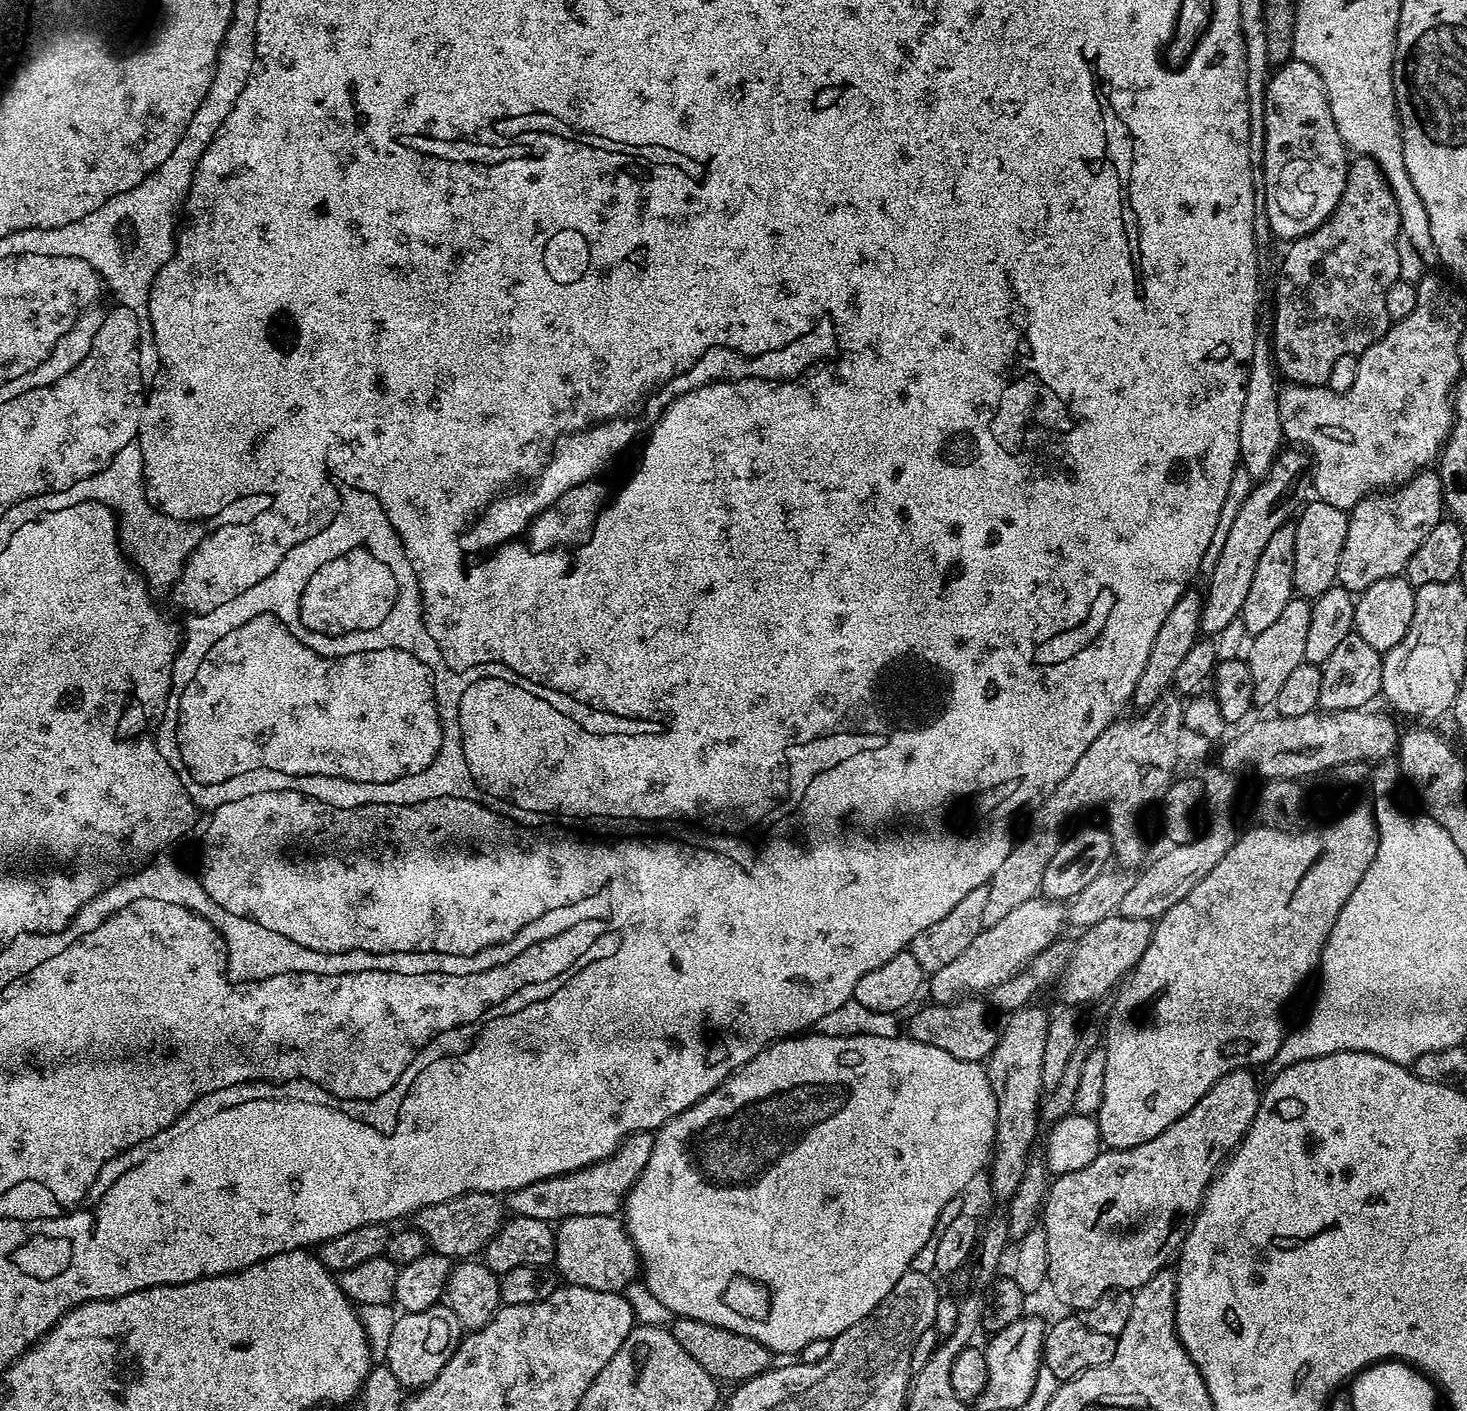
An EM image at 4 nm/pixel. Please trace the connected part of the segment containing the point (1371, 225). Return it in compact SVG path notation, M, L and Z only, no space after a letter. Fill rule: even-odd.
M1357 155L1349 163L1346 174L1346 186L1342 190L1342 198L1338 206L1332 212L1332 217L1322 226L1318 226L1310 234L1299 236L1287 245L1288 253L1284 256L1284 261L1280 264L1280 277L1276 280L1276 321L1272 324L1272 348L1276 351L1276 364L1280 367L1279 375L1285 381L1294 384L1318 384L1327 385L1330 378L1330 366L1334 366L1334 358L1342 358L1342 354L1356 356L1368 349L1371 344L1378 342L1388 332L1390 321L1386 314L1386 290L1395 280L1400 279L1398 260L1398 238L1400 236L1400 211L1398 202L1390 190L1390 186L1384 177L1384 171L1369 156Z

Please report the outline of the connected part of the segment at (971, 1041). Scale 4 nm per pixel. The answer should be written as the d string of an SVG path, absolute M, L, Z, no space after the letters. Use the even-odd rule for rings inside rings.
M961 998L950 1004L928 1002L925 1008L918 1009L906 1020L907 1035L923 1044L938 1046L938 1050L946 1050L946 1054L954 1054L954 1058L973 1062L987 1061L996 1045L998 1032L992 1029L992 1020L988 1017L989 1005L984 1005L980 1000L983 999Z

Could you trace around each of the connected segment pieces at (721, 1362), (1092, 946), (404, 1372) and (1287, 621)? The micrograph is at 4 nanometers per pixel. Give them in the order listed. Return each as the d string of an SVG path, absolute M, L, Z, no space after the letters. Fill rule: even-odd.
M677 1316L671 1321L670 1331L674 1342L678 1342L678 1346L682 1346L682 1350L686 1350L686 1354L690 1354L690 1358L694 1358L694 1362L698 1362L698 1366L702 1366L702 1370L706 1370L706 1374L710 1374L717 1382L749 1380L769 1371L774 1360L773 1353L762 1346L762 1342L754 1342L754 1338L746 1338L746 1334L734 1334L734 1330L726 1330L710 1322Z
M1114 915L1102 918L1094 926L1083 929L1077 940L1057 939L1056 943L1042 950L1020 972L1015 972L990 992L991 1003L1005 1008L1011 1014L1017 1008L1027 1008L1039 994L1040 988L1048 988L1060 980L1060 988L1068 995L1067 1003L1072 1006L1091 1006L1104 995L1111 993L1131 973L1146 954L1146 946L1152 941L1153 921L1142 918L1126 918Z
M439 1302L418 1313L405 1312L397 1315L390 1342L383 1349L386 1367L398 1378L401 1388L420 1390L440 1378L440 1371L460 1347L462 1329L458 1314L447 1303Z
M1294 598L1286 602L1282 615L1274 621L1262 634L1251 637L1252 645L1248 648L1246 661L1250 668L1253 682L1253 705L1257 709L1275 705L1281 687L1288 679L1288 675L1300 664L1305 663L1304 655L1306 638L1309 633L1312 605L1303 598Z

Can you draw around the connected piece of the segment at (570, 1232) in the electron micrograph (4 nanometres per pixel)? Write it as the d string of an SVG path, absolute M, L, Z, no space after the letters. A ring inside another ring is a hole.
M619 1215L571 1216L555 1225L556 1259L554 1268L565 1285L582 1286L586 1290L623 1293L638 1276L636 1247Z

